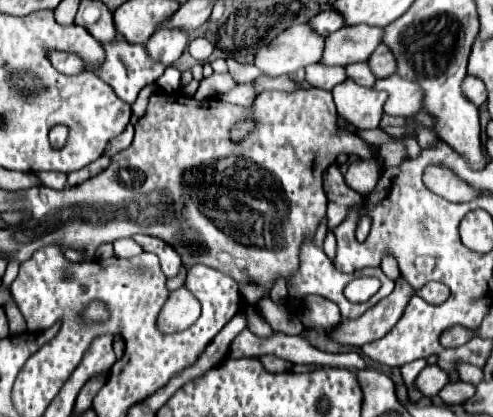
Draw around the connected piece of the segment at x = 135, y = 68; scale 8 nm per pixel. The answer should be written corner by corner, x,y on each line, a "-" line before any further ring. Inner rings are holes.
117,36
117,40
113,40
113,44
103,44
103,50
105,50
105,58
103,58
101,66
97,68
97,76
105,78
107,84
115,90
115,94
129,104
135,102
135,98
143,86
153,84
167,68
165,64
153,60
147,54
147,48
143,44
129,44
121,36

